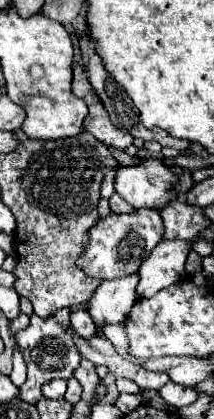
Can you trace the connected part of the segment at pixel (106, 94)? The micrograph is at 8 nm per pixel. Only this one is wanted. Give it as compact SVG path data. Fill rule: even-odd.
M81 38L81 52L83 52L83 58L85 58L85 66L87 66L89 82L91 82L91 86L95 88L97 96L101 98L103 106L107 108L107 112L109 112L109 116L111 116L111 122L113 122L119 130L129 132L129 134L133 134L135 138L141 138L141 140L159 140L161 146L173 146L173 148L177 148L177 150L181 150L181 152L187 152L187 150L189 150L189 146L191 146L189 142L181 142L181 140L177 140L177 138L165 134L165 130L147 130L145 126L141 126L137 108L133 106L131 98L127 98L127 94L121 90L121 86L117 86L117 82L115 82L113 78L109 78L109 74L107 74L105 68L103 68L103 62L101 62L101 58L95 54L93 42L91 42L89 38Z

